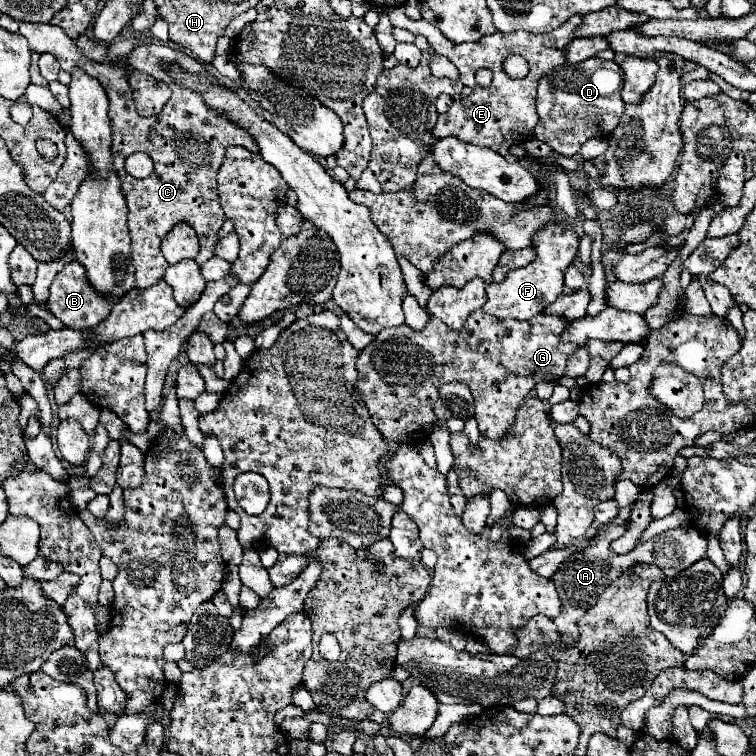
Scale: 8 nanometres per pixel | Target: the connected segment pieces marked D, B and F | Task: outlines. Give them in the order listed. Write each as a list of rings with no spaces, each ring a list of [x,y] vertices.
[[[597,56],[579,64],[563,64],[553,68],[541,78],[537,90],[539,122],[535,126],[535,138],[547,142],[553,152],[563,156],[575,156],[585,140],[591,136],[607,136],[623,114],[623,72],[613,60],[599,60]]]
[[[73,260],[71,264],[67,264],[53,280],[51,284],[51,294],[49,294],[49,308],[51,312],[71,330],[77,330],[77,332],[85,332],[93,326],[97,326],[99,322],[103,322],[109,314],[111,314],[111,308],[113,308],[113,298],[111,296],[101,296],[93,286],[91,282],[87,280],[87,272],[83,268],[81,262]]]
[[[555,222],[547,224],[549,228],[539,230],[533,240],[533,248],[537,250],[537,258],[517,270],[511,270],[501,284],[489,284],[487,286],[487,302],[483,310],[487,314],[493,314],[499,320],[529,320],[537,314],[541,314],[549,304],[553,304],[561,294],[563,294],[563,274],[571,266],[577,248],[579,248],[579,238],[573,226]]]

